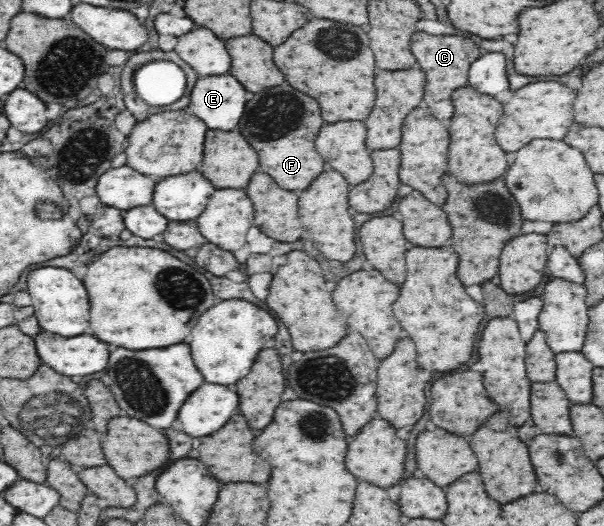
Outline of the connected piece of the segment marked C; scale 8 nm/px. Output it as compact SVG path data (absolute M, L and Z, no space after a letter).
M417 31L411 41L411 51L421 70L427 73L427 85L425 85L425 103L429 105L431 113L437 119L451 119L453 115L453 105L451 105L451 93L459 87L468 85L469 67L475 59L479 58L479 49L477 45L469 38L453 37L435 37L427 35L423 31Z

